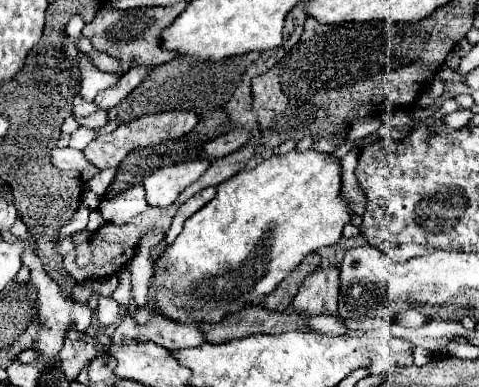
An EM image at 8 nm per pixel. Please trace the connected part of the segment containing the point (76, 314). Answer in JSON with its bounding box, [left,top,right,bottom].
[24,253,92,357]

